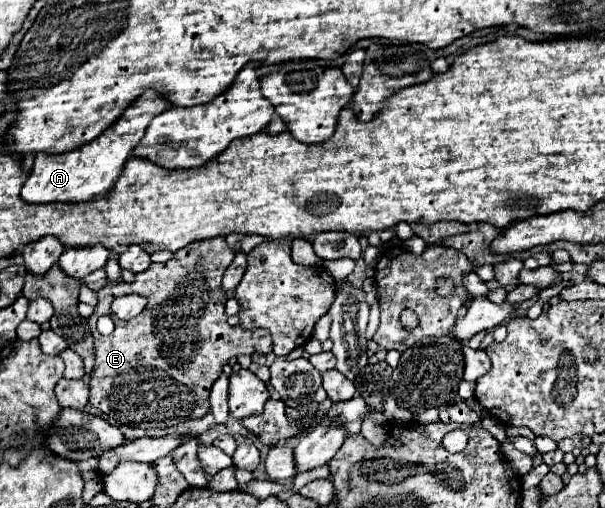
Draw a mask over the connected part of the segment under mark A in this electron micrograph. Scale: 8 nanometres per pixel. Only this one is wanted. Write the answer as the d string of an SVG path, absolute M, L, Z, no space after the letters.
M145 91L123 111L123 115L109 129L105 129L91 143L85 143L75 151L67 151L65 155L37 155L31 175L21 189L21 199L25 203L77 203L103 197L117 183L127 157L139 145L149 121L155 115L163 113L167 107L169 103L159 93Z

